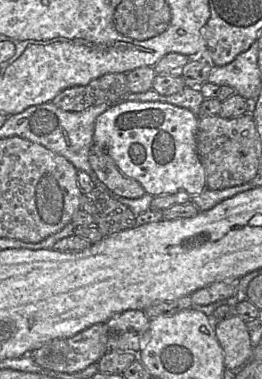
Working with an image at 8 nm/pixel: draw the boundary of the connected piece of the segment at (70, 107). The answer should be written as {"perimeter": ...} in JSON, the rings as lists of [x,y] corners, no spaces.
{"perimeter":[[[109,73],[100,76],[83,86],[73,86],[60,92],[52,101],[55,106],[70,112],[83,111],[101,104],[116,104],[122,101],[130,92],[126,73]]]}

